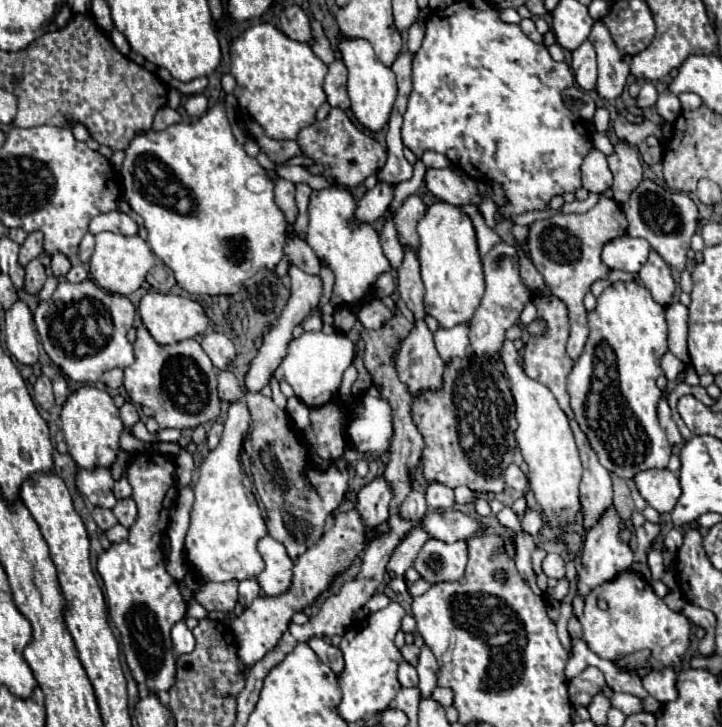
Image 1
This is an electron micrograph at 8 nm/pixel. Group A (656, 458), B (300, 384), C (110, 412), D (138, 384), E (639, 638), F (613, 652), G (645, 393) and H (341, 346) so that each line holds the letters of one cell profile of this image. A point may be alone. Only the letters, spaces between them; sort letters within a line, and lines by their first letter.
A G
B H
C
D
E F

